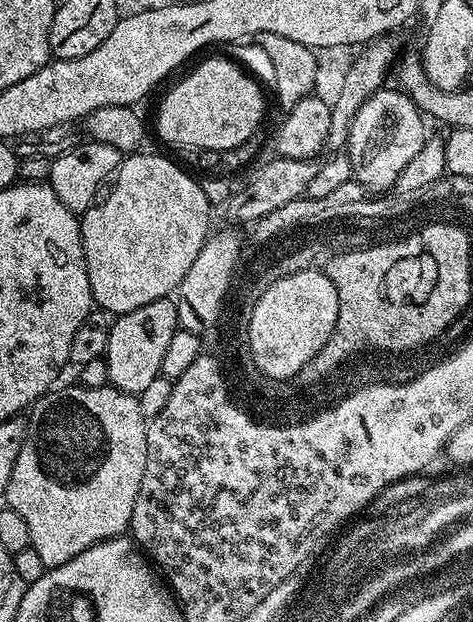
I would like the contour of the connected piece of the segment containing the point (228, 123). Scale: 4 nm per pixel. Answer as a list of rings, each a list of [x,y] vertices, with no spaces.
[[[209,59],[206,63],[201,63],[186,79],[181,79],[169,92],[165,95],[165,100],[161,103],[161,108],[157,111],[157,135],[165,143],[174,143],[177,147],[202,147],[205,151],[213,151],[212,153],[220,153],[231,149],[235,145],[243,145],[243,141],[247,141],[251,136],[258,134],[257,126],[261,123],[261,118],[265,115],[265,95],[261,92],[261,87],[248,75],[245,71],[240,71],[235,64],[229,59]]]

